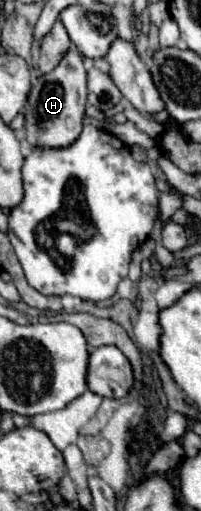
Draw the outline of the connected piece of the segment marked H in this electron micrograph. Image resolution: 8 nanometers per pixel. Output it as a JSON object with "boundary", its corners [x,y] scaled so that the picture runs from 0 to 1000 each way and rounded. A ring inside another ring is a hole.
{"boundary":[[[358,88],[299,127],[229,147],[179,155],[179,170],[139,190],[139,205],[119,213],[129,225],[129,264],[159,288],[328,288],[348,284],[408,256],[428,209],[428,135],[408,104]]]}

